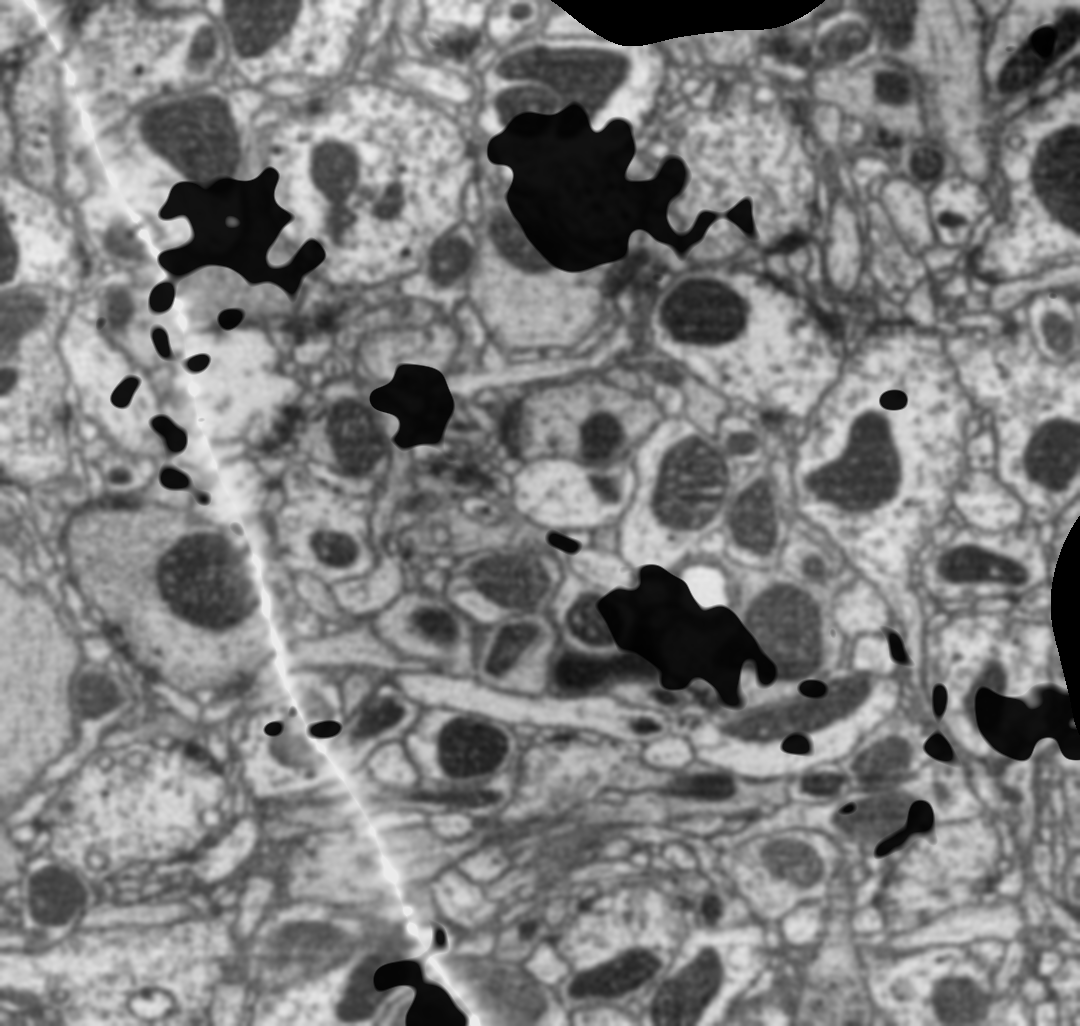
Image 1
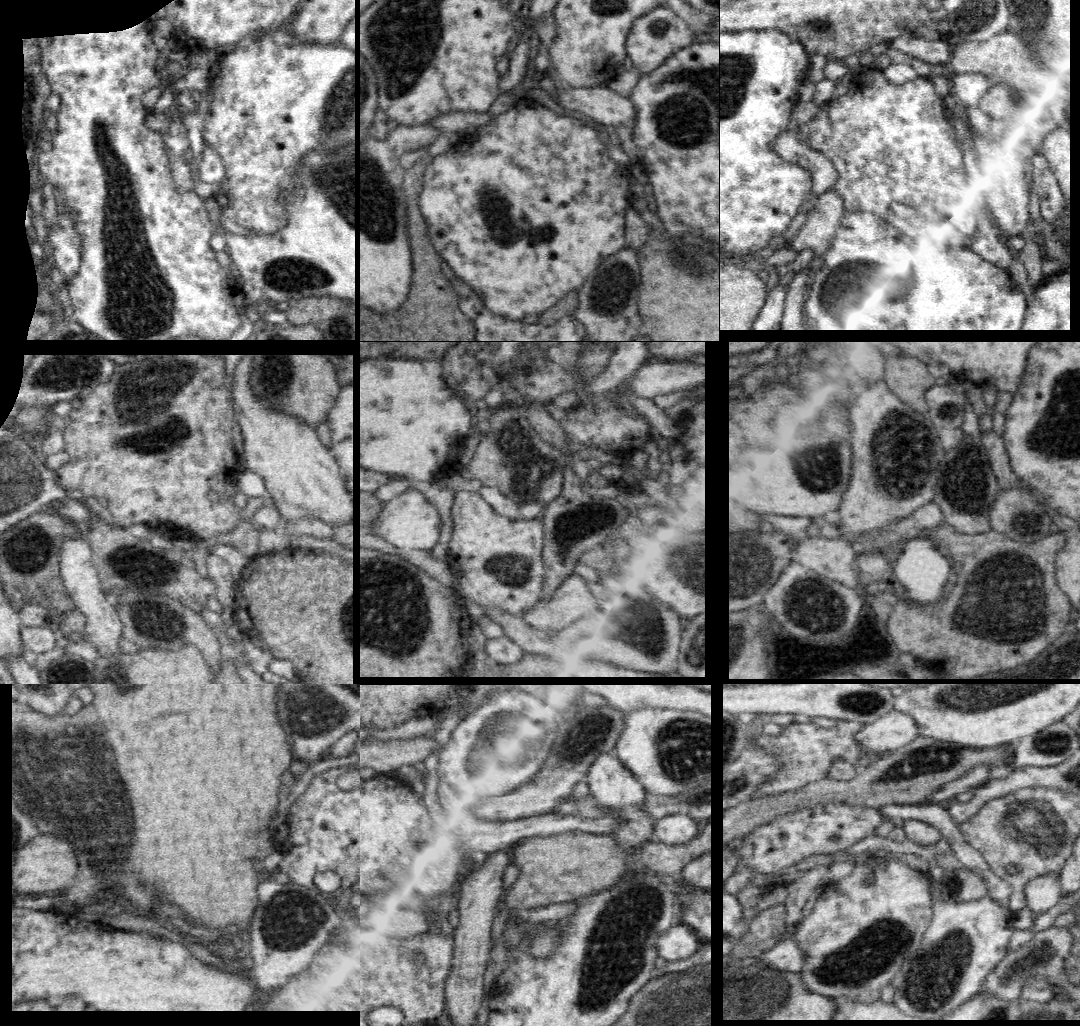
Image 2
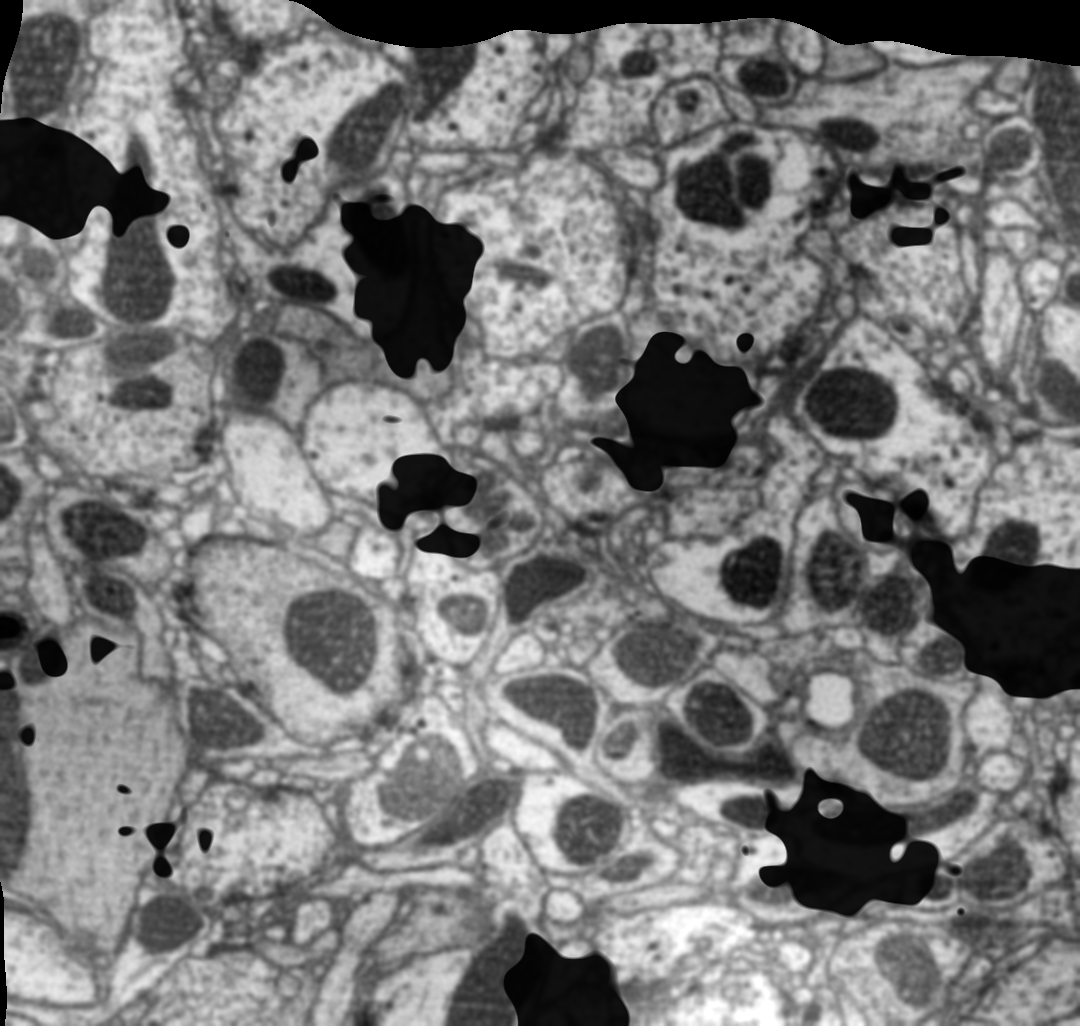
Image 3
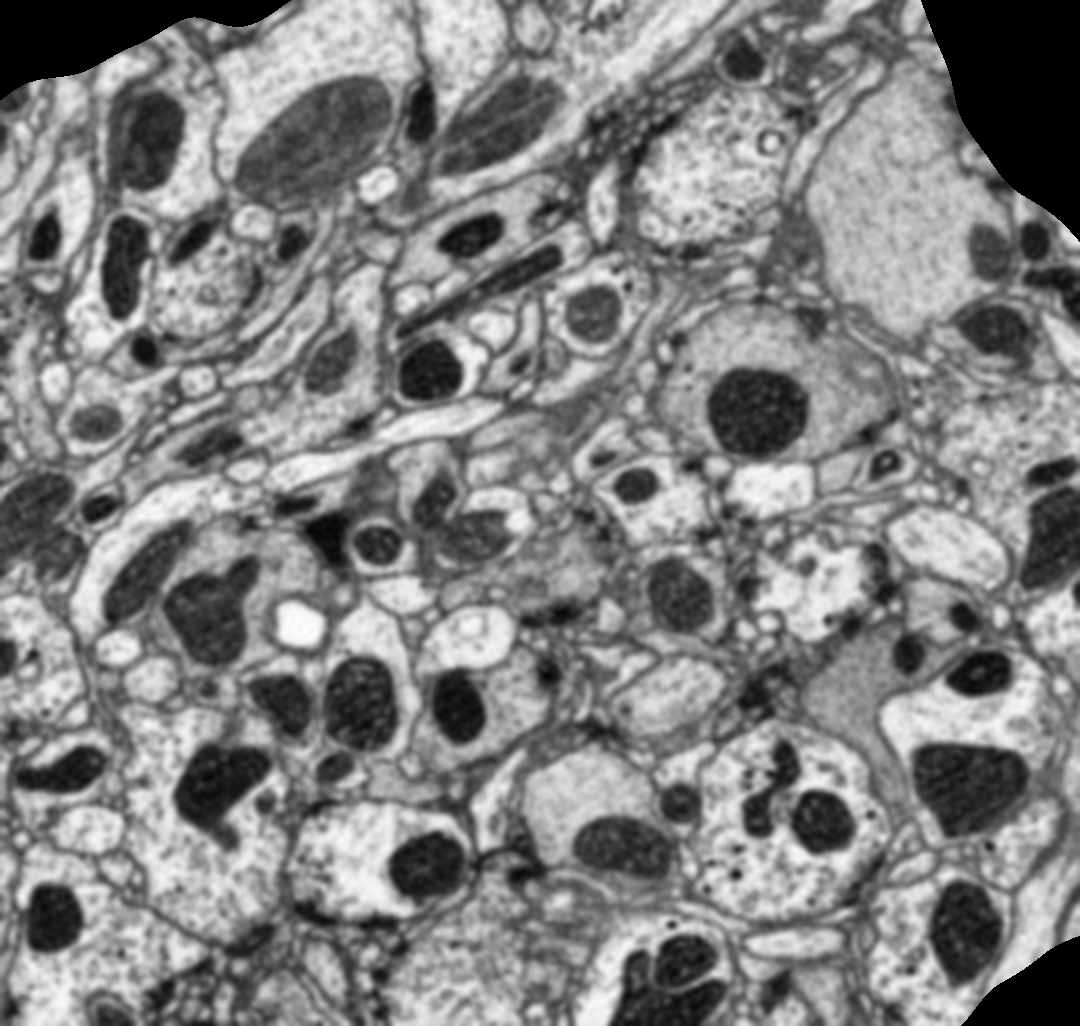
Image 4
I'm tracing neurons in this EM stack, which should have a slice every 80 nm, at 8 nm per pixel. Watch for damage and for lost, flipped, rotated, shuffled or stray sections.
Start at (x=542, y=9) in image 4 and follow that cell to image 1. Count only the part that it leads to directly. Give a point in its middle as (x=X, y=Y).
(x=226, y=1011)

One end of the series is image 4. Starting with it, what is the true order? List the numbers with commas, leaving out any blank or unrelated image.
4, 1, 2, 3

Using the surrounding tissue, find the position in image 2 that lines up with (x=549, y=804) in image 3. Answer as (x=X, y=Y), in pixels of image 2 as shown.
(x=644, y=733)

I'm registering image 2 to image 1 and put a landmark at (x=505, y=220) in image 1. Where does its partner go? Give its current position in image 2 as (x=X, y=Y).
(x=666, y=235)

